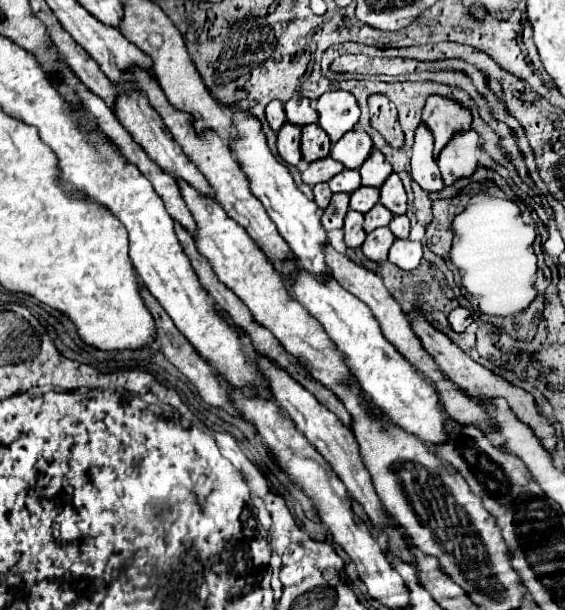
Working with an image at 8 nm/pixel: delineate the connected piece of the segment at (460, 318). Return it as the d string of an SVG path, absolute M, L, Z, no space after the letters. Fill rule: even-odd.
M457 307L455 311L449 313L449 325L451 325L453 331L457 331L457 333L463 333L471 323L473 323L471 311L465 309L465 307Z

